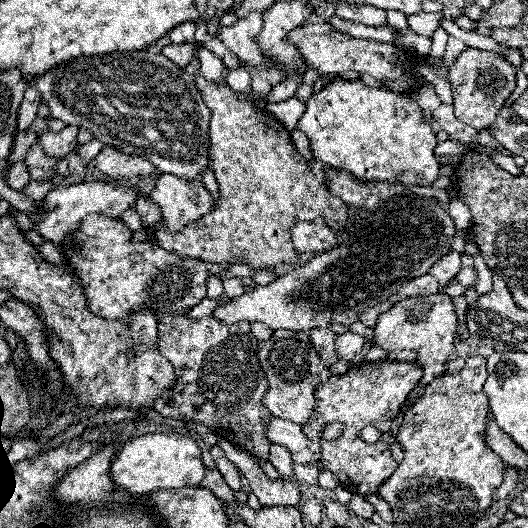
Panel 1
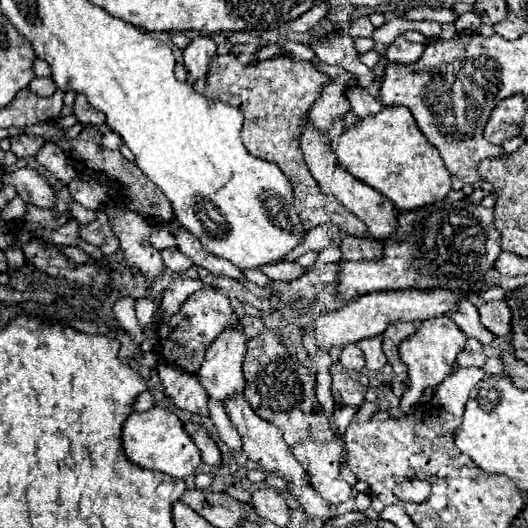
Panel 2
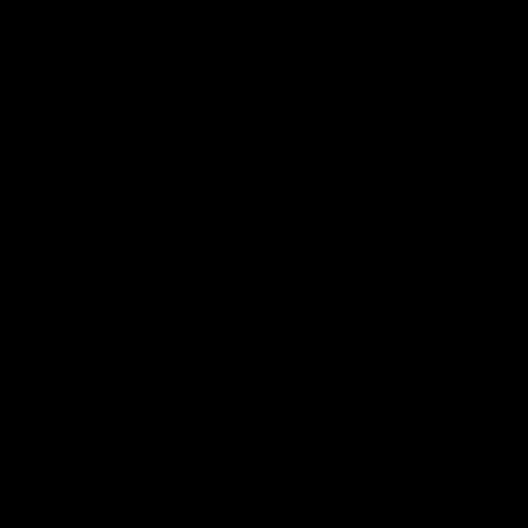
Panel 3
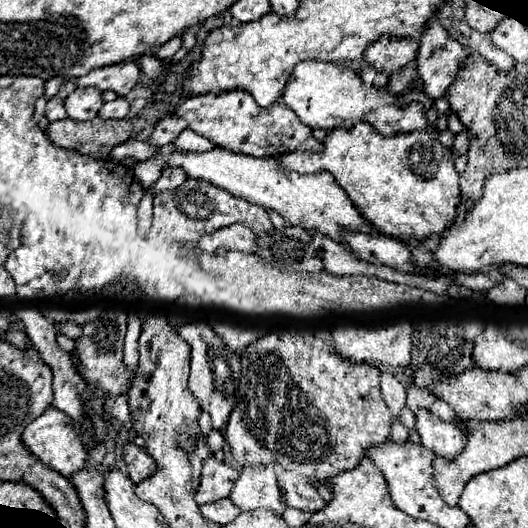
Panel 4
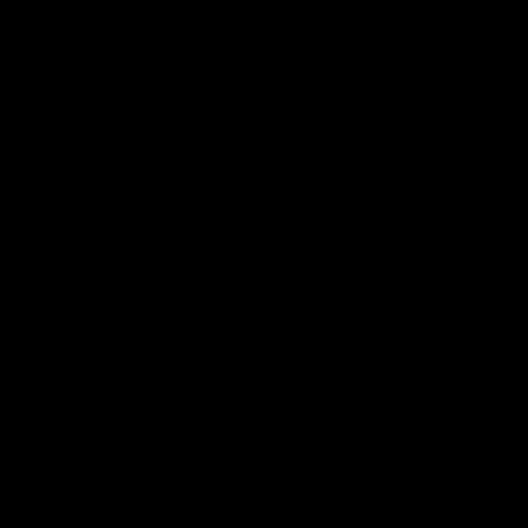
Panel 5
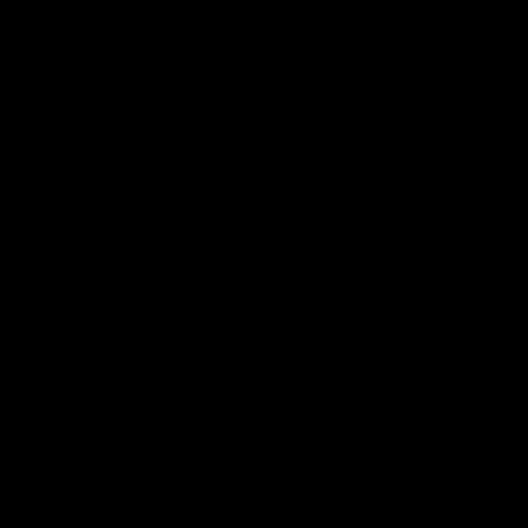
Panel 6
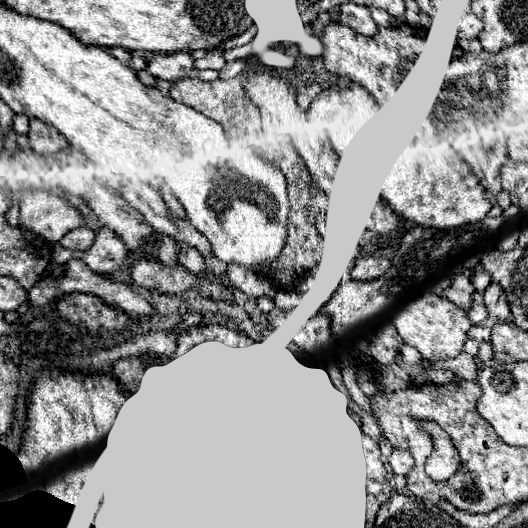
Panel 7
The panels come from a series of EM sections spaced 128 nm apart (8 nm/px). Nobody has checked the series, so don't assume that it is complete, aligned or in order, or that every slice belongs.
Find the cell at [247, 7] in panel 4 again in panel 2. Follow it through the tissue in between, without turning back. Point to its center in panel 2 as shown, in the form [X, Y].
[196, 57]

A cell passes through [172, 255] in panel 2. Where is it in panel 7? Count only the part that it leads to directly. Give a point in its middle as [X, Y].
[190, 259]

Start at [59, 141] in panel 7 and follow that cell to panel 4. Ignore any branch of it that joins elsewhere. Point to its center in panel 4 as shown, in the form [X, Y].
[98, 137]

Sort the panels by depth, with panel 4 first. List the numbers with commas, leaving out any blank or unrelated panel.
4, 1, 7, 2

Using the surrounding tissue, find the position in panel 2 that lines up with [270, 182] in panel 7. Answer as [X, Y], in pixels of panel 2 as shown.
[269, 184]

